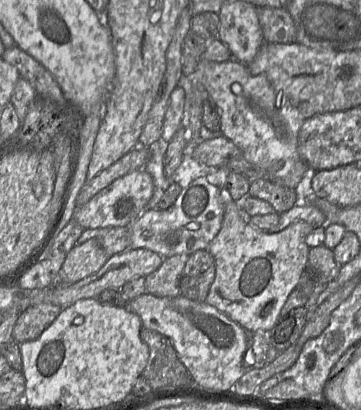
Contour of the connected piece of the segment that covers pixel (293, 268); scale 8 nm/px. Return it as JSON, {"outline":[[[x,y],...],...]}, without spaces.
{"outline":[[[224,194],[223,202],[222,227],[208,246],[215,260],[216,272],[206,303],[226,314],[246,331],[270,331],[280,317],[289,294],[306,271],[310,247],[305,239],[316,227],[298,221],[278,233],[258,230],[250,225],[240,203]]]}

